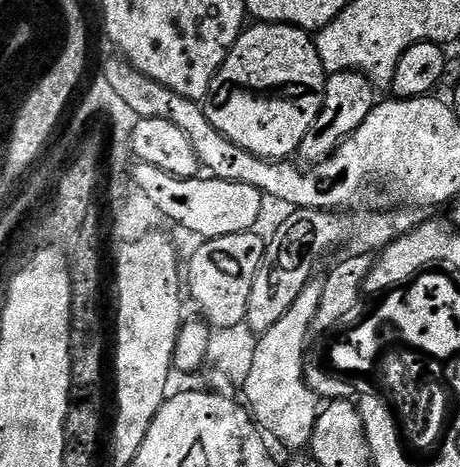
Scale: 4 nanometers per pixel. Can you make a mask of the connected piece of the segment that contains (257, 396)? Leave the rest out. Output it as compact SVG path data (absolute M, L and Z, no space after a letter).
M322 278L310 279L305 285L305 289L301 289L301 293L297 293L297 301L293 301L293 305L289 305L289 309L283 314L281 321L277 321L268 331L264 331L258 336L259 344L257 353L253 356L253 369L249 369L249 377L241 385L244 395L242 398L251 412L252 419L272 440L275 438L281 446L288 447L291 451L297 450L298 447L306 448L310 444L321 410L321 400L315 394L315 390L307 384L307 378L303 372L305 366L303 354L307 351L307 337L309 338L312 334L313 317L317 317L317 305L321 305L322 288Z

